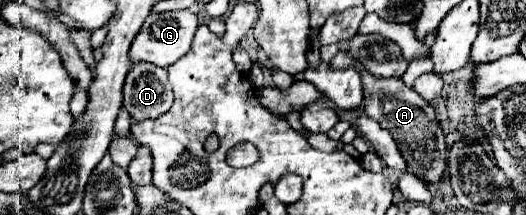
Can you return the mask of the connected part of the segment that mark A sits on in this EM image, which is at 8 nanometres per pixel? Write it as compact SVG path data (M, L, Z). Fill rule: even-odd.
M338 51L336 57L330 63L332 69L356 69L362 77L362 87L364 87L364 111L368 117L372 117L374 121L380 123L380 127L384 127L386 131L390 131L390 135L396 139L396 143L400 143L400 151L404 151L404 159L408 159L408 171L414 173L418 177L418 173L424 175L424 179L428 183L440 183L442 181L442 173L444 173L444 161L446 161L446 145L444 145L444 135L440 125L436 123L436 111L432 109L430 103L426 103L416 91L412 91L408 85L404 85L402 79L396 77L376 77L372 75L358 59L354 59L348 51Z

